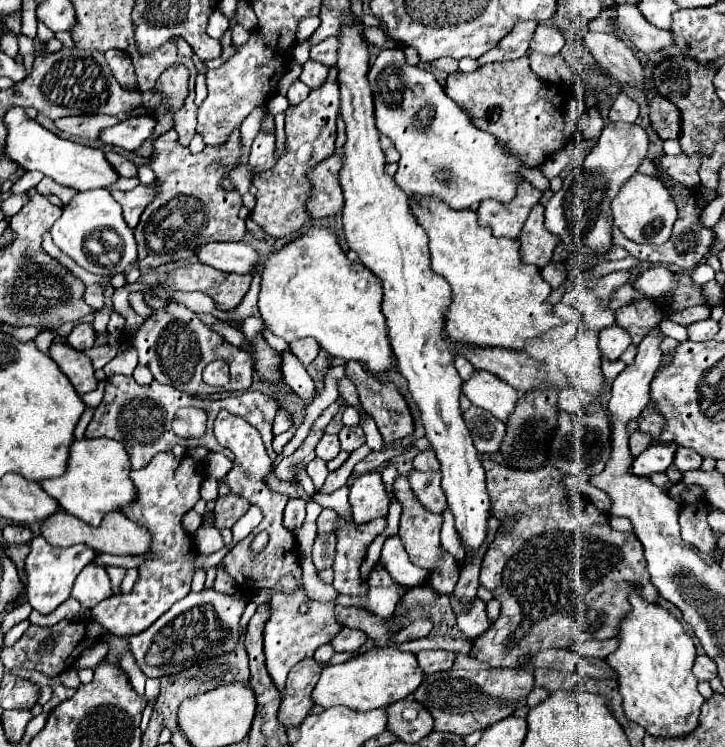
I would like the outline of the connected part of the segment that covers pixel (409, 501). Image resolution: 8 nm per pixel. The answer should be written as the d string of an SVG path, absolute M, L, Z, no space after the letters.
M398 476L398 480L394 482L394 494L398 494L398 502L402 504L402 518L400 518L398 536L402 538L402 544L406 546L412 564L432 572L438 566L438 562L442 562L442 554L444 554L444 548L440 544L442 514L434 514L430 510L424 510L424 506L414 498L404 476Z

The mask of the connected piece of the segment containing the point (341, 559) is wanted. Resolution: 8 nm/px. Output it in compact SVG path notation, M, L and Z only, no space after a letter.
M386 518L374 519L364 525L348 524L346 520L340 520L336 530L336 560L332 566L332 586L336 588L336 592L348 596L366 596L368 586L362 582L360 564L366 556L366 548L370 546L370 542L384 532L386 525Z

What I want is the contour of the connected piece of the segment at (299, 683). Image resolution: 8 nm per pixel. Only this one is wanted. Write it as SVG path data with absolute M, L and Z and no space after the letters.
M306 658L290 670L282 706L280 706L280 714L278 714L280 722L286 728L298 726L310 714L310 708L314 706L312 690L324 668L326 668L326 664L320 664L314 658Z

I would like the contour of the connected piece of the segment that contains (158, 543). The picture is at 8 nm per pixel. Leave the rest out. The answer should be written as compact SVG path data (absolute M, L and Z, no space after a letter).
M162 452L152 458L150 466L142 470L132 470L130 478L136 484L136 500L124 510L130 520L146 526L152 532L152 548L154 558L140 564L140 576L130 594L120 594L116 598L106 598L98 606L92 608L92 618L106 626L112 634L118 636L136 636L154 618L160 618L170 606L182 600L190 592L192 582L192 560L196 550L192 548L192 538L182 530L182 516L194 508L200 500L200 484L204 480L206 468L200 462L194 462L190 456L176 458L172 452Z

